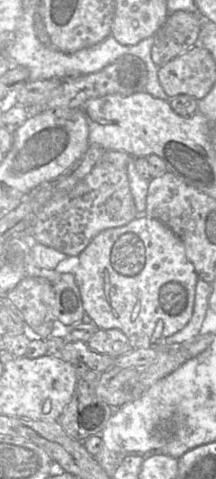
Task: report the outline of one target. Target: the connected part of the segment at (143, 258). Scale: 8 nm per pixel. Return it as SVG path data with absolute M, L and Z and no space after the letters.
M139 215L127 225L116 228L105 229L95 236L88 246L79 254L78 265L74 269L76 283L78 285L84 311L88 314L98 329L118 329L129 339L133 349L150 348L161 345L160 342L181 329L190 321L195 304L196 283L199 279L193 264L186 256L182 241L161 221L149 218L146 215Z

